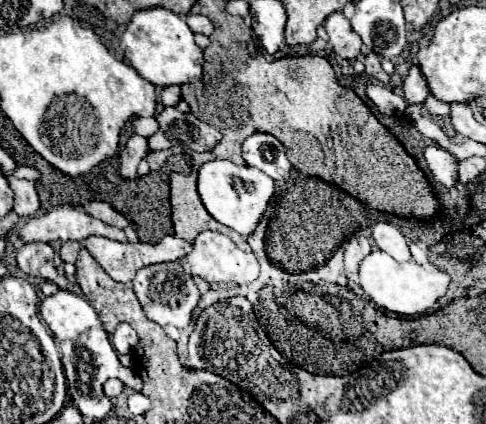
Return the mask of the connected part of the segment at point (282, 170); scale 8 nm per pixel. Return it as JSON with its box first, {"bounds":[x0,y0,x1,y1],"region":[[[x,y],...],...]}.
{"bounds":[243,133,292,181],"region":[[[253,133],[243,143],[243,159],[247,165],[261,169],[275,181],[287,181],[292,168],[285,147],[269,133]]]}

